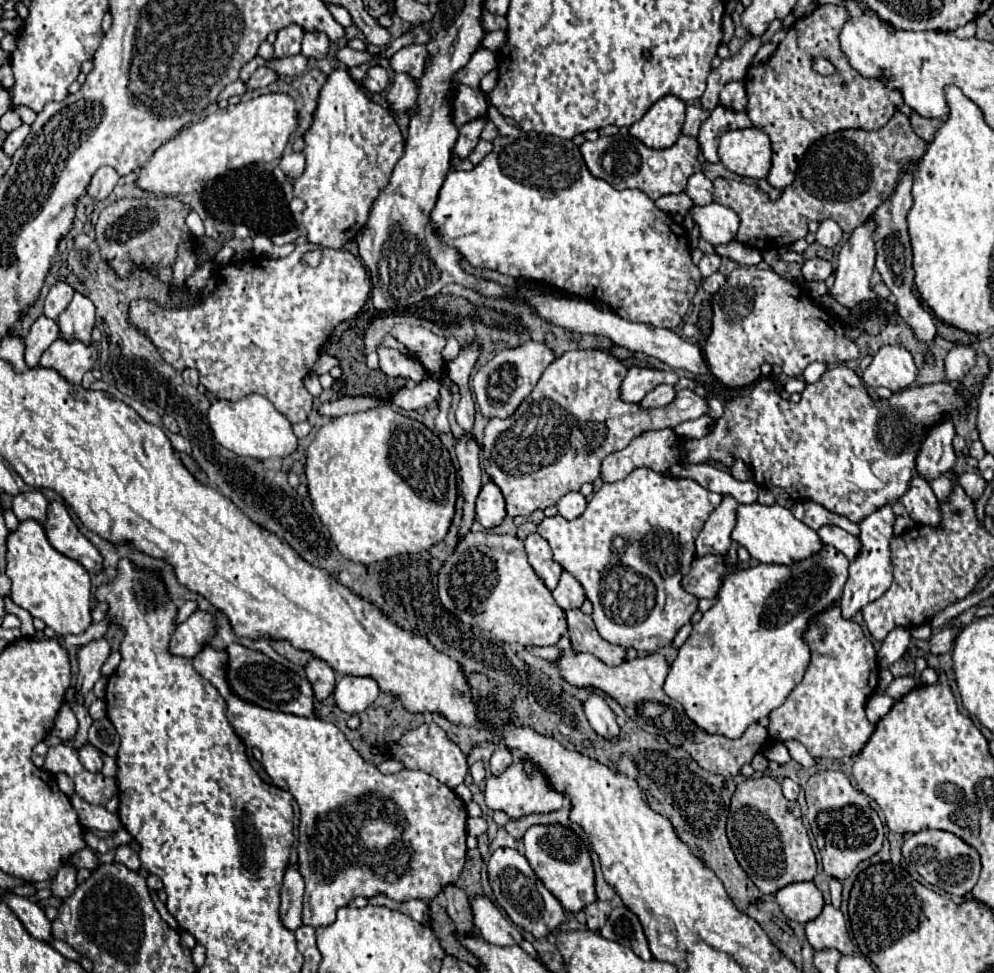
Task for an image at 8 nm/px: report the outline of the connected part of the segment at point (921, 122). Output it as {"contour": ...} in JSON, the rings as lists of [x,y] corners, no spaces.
{"contour":[[[914,113],[914,115],[910,117],[910,123],[912,123],[914,133],[916,133],[918,137],[922,137],[926,143],[930,143],[930,141],[934,139],[934,133],[938,131],[940,123],[944,123],[944,121],[942,121],[942,119],[926,119],[926,117]]]}

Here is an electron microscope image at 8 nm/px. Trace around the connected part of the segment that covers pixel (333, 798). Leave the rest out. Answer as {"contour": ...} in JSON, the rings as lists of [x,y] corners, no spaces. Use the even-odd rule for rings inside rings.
{"contour":[[[204,647],[194,659],[194,669],[204,677],[208,679],[216,689],[218,693],[226,699],[228,703],[228,721],[232,723],[236,735],[240,735],[240,739],[248,745],[248,747],[258,747],[262,751],[262,765],[266,769],[266,773],[270,775],[272,783],[284,791],[288,791],[300,805],[300,845],[298,845],[298,861],[302,865],[302,877],[304,877],[304,883],[306,883],[306,893],[304,893],[304,911],[302,911],[302,923],[304,925],[312,925],[312,927],[326,927],[326,925],[332,925],[336,921],[336,911],[340,907],[346,907],[348,901],[352,901],[354,897],[372,897],[372,895],[378,895],[378,893],[384,893],[396,901],[404,901],[404,899],[422,899],[422,901],[430,901],[434,895],[438,895],[442,891],[444,885],[448,883],[454,883],[456,877],[462,873],[462,867],[464,867],[464,859],[466,859],[466,819],[468,819],[468,813],[466,813],[466,807],[464,807],[464,801],[450,789],[450,787],[444,787],[436,777],[424,773],[424,771],[410,771],[410,769],[404,769],[404,771],[398,771],[394,775],[384,775],[380,773],[374,765],[366,763],[358,751],[348,743],[348,739],[344,737],[344,733],[330,721],[324,721],[324,719],[318,719],[318,717],[298,717],[298,715],[288,715],[288,713],[282,713],[282,711],[268,711],[264,707],[256,707],[256,703],[244,703],[244,699],[236,699],[236,695],[232,695],[232,689],[228,687],[228,679],[224,675],[224,667],[228,667],[228,653],[222,651],[222,649],[214,649],[214,647]]]}

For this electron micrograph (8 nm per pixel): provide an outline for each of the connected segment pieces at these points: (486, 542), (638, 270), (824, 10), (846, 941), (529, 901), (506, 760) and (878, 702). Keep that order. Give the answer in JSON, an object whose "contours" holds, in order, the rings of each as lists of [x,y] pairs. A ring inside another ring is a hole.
{"contours":[[[[490,531],[468,533],[440,569],[438,593],[442,605],[458,619],[490,631],[506,643],[556,645],[566,633],[564,611],[530,567],[524,543],[516,535],[496,535]]],[[[482,93],[482,95],[488,103],[488,119],[498,125],[498,137],[494,139],[494,149],[472,171],[448,171],[448,175],[442,183],[436,207],[430,213],[430,223],[436,231],[436,235],[440,235],[440,241],[444,241],[448,247],[456,249],[458,255],[462,259],[466,259],[476,269],[492,269],[498,273],[512,275],[514,279],[534,279],[534,281],[552,283],[558,289],[564,289],[566,293],[572,293],[578,297],[590,295],[592,299],[610,305],[616,311],[616,315],[620,315],[622,319],[628,319],[628,321],[642,321],[642,323],[648,323],[654,327],[668,327],[668,329],[678,327],[682,323],[682,317],[686,315],[686,311],[690,307],[690,301],[692,301],[698,285],[702,283],[702,275],[690,257],[686,231],[678,223],[674,223],[668,217],[668,213],[660,211],[654,205],[654,201],[648,195],[644,195],[642,191],[636,191],[636,189],[618,191],[610,183],[590,175],[590,171],[580,155],[580,149],[572,141],[560,139],[554,135],[546,135],[546,133],[536,133],[536,131],[526,133],[520,127],[508,125],[504,121],[504,117],[500,115],[500,111],[490,103],[488,93]]],[[[818,5],[810,15],[796,19],[774,55],[766,63],[754,67],[754,75],[750,67],[744,77],[748,95],[746,113],[754,127],[762,129],[772,141],[774,155],[768,181],[778,189],[784,189],[794,181],[802,155],[816,139],[842,129],[876,131],[884,127],[904,103],[900,91],[890,89],[884,79],[864,79],[850,67],[838,41],[846,21],[848,11],[844,11],[844,7]],[[812,57],[826,57],[838,71],[834,75],[816,73],[810,63]]],[[[824,905],[822,913],[812,919],[806,929],[806,939],[818,949],[838,949],[842,955],[854,953],[854,941],[850,939],[848,920],[840,909],[832,905]]],[[[500,847],[492,853],[490,863],[488,863],[488,879],[494,889],[496,903],[510,915],[510,919],[518,927],[532,933],[536,939],[540,941],[548,939],[566,921],[566,911],[562,903],[544,887],[544,883],[540,883],[530,863],[526,861],[526,857],[520,855],[516,849]]],[[[500,747],[500,749],[494,751],[494,755],[492,755],[492,759],[490,759],[490,771],[492,771],[494,775],[500,775],[512,761],[514,761],[512,751]]],[[[870,699],[866,707],[866,717],[870,723],[878,723],[894,705],[894,699]]]]}

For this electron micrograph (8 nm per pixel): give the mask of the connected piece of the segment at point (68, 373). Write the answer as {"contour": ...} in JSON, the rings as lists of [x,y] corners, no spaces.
{"contour":[[[56,339],[44,351],[40,365],[56,369],[70,383],[80,385],[82,375],[94,367],[96,359],[98,359],[98,351],[94,349],[94,345],[84,345],[78,339],[74,339],[72,343],[64,339]]]}

